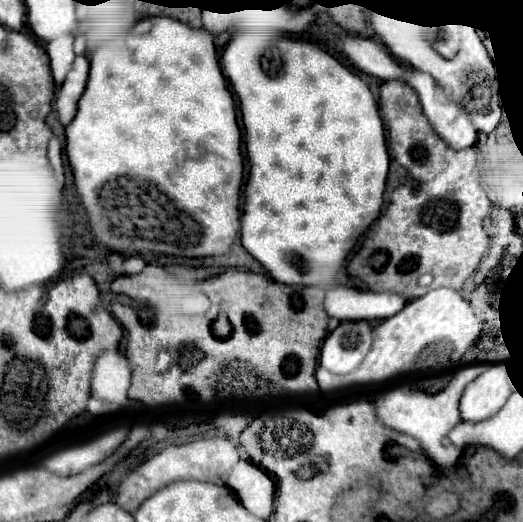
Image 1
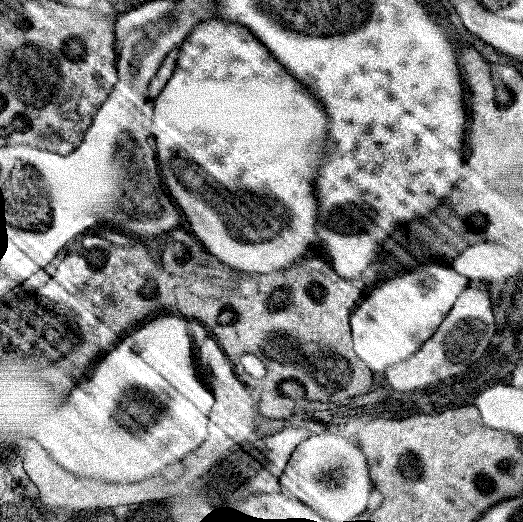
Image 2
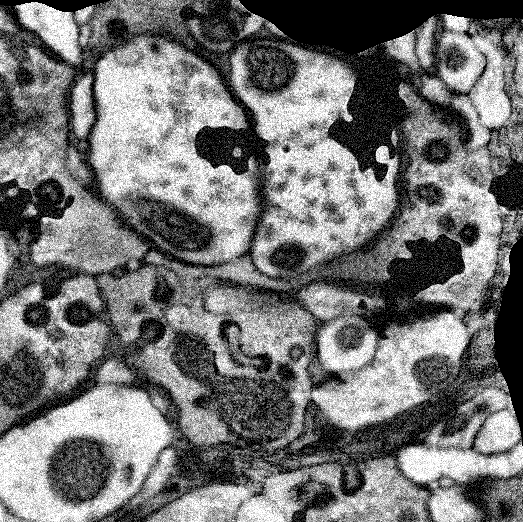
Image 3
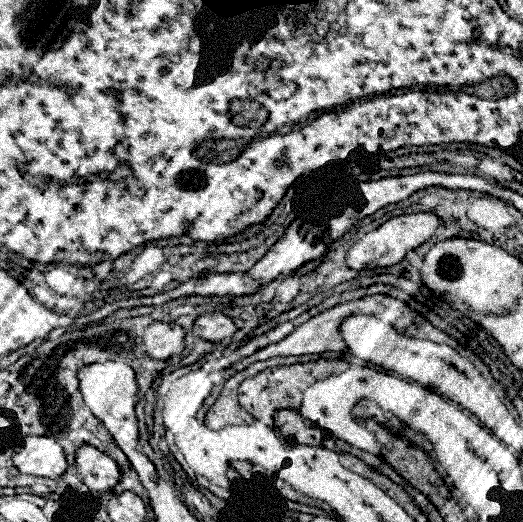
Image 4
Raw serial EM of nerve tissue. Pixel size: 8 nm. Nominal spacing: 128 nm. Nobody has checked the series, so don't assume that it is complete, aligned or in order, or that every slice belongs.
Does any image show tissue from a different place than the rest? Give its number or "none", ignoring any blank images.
4

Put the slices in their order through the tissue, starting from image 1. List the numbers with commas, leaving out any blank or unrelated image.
1, 3, 2

